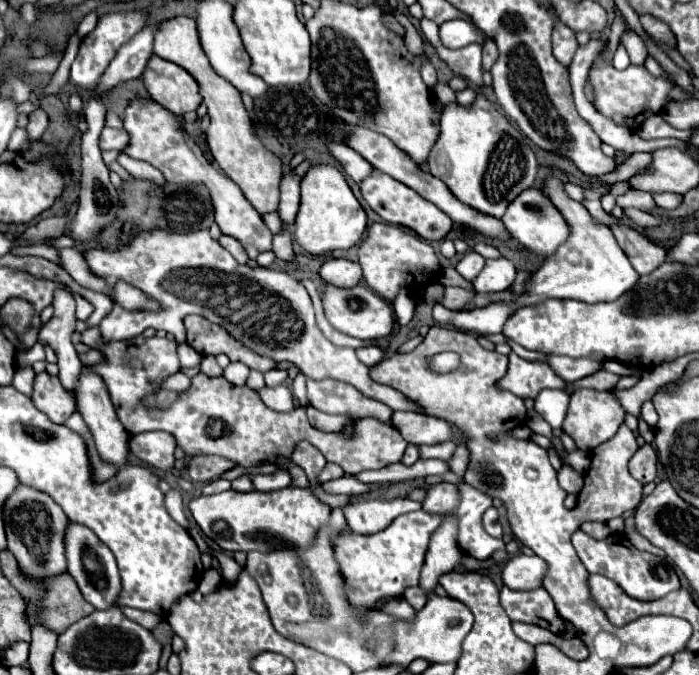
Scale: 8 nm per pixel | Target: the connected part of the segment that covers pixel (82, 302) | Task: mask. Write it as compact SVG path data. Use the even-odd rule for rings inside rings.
M72 292L72 296L76 300L76 320L86 320L92 314L94 306L86 298L82 298L80 294L76 294L76 292Z

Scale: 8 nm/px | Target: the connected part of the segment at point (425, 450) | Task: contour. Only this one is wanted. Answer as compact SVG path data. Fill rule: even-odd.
M440 442L440 444L424 444L420 446L420 458L438 458L438 460L448 460L454 452L454 442Z

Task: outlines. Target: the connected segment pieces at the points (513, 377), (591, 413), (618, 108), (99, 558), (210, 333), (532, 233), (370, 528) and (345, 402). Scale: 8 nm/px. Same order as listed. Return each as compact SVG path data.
M510 352L510 366L506 376L498 382L502 390L508 390L520 398L536 398L536 394L544 388L564 390L566 382L550 368L546 360L528 362L514 352Z
M580 388L570 398L570 408L564 418L562 430L576 442L578 450L590 452L596 446L600 446L602 442L610 440L616 434L616 430L624 424L624 418L626 418L626 410L620 406L620 402L616 400L616 396L612 392L598 392L598 390Z
M602 54L596 58L592 70L590 70L590 82L594 86L596 94L596 110L608 118L612 118L616 124L622 124L626 128L636 130L648 116L660 114L662 108L666 108L668 92L672 90L674 82L666 74L666 78L654 78L644 66L628 66L626 70L616 70L614 66L606 64L602 60Z
M68 522L68 528L64 532L66 536L66 560L68 560L68 572L76 580L82 596L96 608L96 610L108 610L116 606L116 598L120 594L120 576L116 560L106 544L98 540L90 528L84 528L82 524Z
M186 316L184 324L186 342L202 356L226 354L232 362L244 362L248 368L260 372L268 372L278 366L276 360L268 360L268 356L260 356L244 344L238 344L238 340L232 338L224 328L208 322L202 316Z
M534 188L520 192L520 196L512 204L508 204L508 210L502 222L504 222L504 228L516 240L520 240L524 246L528 246L530 250L546 258L550 258L556 252L556 248L568 238L568 224L558 212L558 208L548 200L548 196L544 196L540 190L534 190Z
M350 498L344 506L344 516L350 528L358 534L376 534L392 524L392 520L400 514L408 514L420 510L422 504L408 498L394 500L366 500L366 498Z
M306 378L308 388L308 404L328 412L328 414L352 414L354 418L376 418L380 422L390 422L392 408L366 398L362 392L358 392L354 386L324 378L324 380L312 380Z

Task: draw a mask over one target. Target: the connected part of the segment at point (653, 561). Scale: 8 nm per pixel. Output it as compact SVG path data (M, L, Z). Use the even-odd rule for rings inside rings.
M576 530L572 534L572 544L574 544L582 564L586 566L586 570L590 574L602 574L602 576L614 580L632 598L654 600L654 598L662 598L668 592L680 588L678 574L668 560L654 556L654 554L648 554L648 552L640 552L638 548L634 548L630 544L630 540L626 536L614 534L614 536L608 536L604 540L596 540L596 538L588 536L586 532Z

